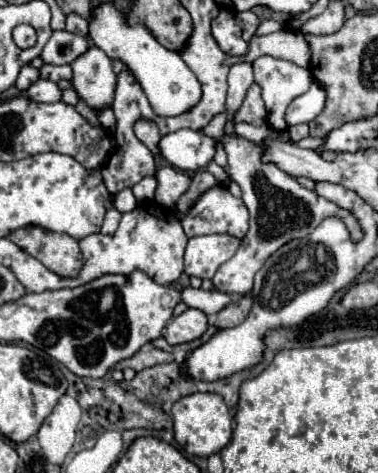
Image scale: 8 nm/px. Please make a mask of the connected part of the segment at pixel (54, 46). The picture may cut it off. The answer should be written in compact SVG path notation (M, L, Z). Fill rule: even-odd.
M54 31L40 57L52 65L64 65L72 63L78 55L86 53L88 47L90 39L84 35L74 35L70 31Z

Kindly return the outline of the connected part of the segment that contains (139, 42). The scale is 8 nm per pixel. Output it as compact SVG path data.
M102 3L94 7L92 17L88 19L88 25L90 25L92 43L100 47L110 59L122 61L128 67L128 71L134 75L134 79L138 79L154 113L162 117L182 115L182 111L190 111L190 107L194 107L194 103L202 99L200 81L190 71L190 67L186 67L180 53L162 47L146 27L142 25L132 27L126 21L126 15L118 11L114 5Z

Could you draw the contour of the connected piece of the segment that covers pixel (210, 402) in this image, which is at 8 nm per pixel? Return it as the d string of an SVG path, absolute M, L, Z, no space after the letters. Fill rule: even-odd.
M192 393L178 399L172 407L174 421L174 439L188 455L208 457L212 453L222 451L232 439L232 415L224 403L224 399L216 393Z

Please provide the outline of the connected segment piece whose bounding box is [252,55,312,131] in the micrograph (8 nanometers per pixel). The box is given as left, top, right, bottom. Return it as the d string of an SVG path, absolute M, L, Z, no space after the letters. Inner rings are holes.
M270 55L258 57L252 67L254 81L262 87L262 99L268 109L268 125L276 131L284 131L284 111L292 99L308 91L312 75L308 75L310 71L298 67L296 63L274 59Z

